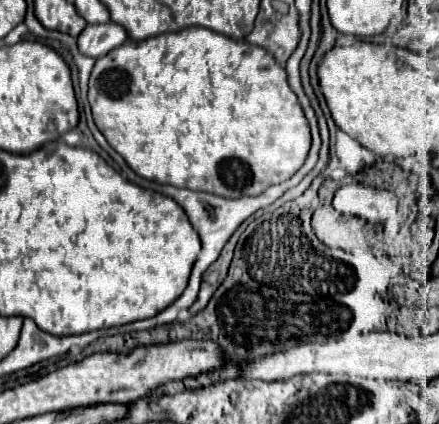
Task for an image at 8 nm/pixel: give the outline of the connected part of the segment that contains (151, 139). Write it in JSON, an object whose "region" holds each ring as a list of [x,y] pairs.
{"region":[[[188,27],[182,31],[174,33],[162,33],[150,39],[142,41],[126,41],[118,49],[112,49],[106,57],[96,59],[94,69],[90,71],[88,79],[88,103],[92,109],[92,117],[100,133],[106,137],[110,147],[118,151],[124,161],[144,179],[164,183],[164,185],[174,185],[174,187],[184,187],[184,189],[194,189],[194,191],[206,191],[222,197],[244,197],[244,195],[260,195],[268,187],[278,185],[286,179],[290,179],[306,161],[308,149],[310,149],[310,129],[308,121],[302,113],[302,107],[296,99],[296,95],[290,91],[288,81],[286,81],[286,71],[280,67],[266,49],[258,45],[250,45],[246,41],[236,41],[226,35],[220,35],[216,31],[210,31],[206,27]]]}

